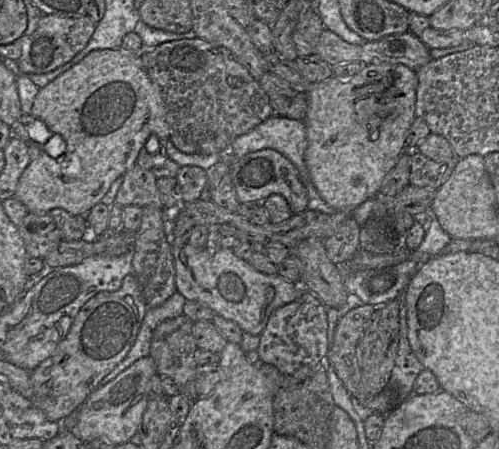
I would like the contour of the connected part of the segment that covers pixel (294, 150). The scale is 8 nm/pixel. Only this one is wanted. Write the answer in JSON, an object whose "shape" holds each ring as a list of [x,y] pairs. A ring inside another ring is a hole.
{"shape":[[[273,115],[251,131],[235,138],[229,146],[229,151],[235,159],[261,149],[274,149],[285,155],[297,168],[300,178],[308,193],[307,210],[315,210],[326,214],[336,212],[327,202],[325,202],[312,184],[308,169],[304,160],[304,153],[308,145],[307,131],[302,120],[289,119],[286,116]]]}

